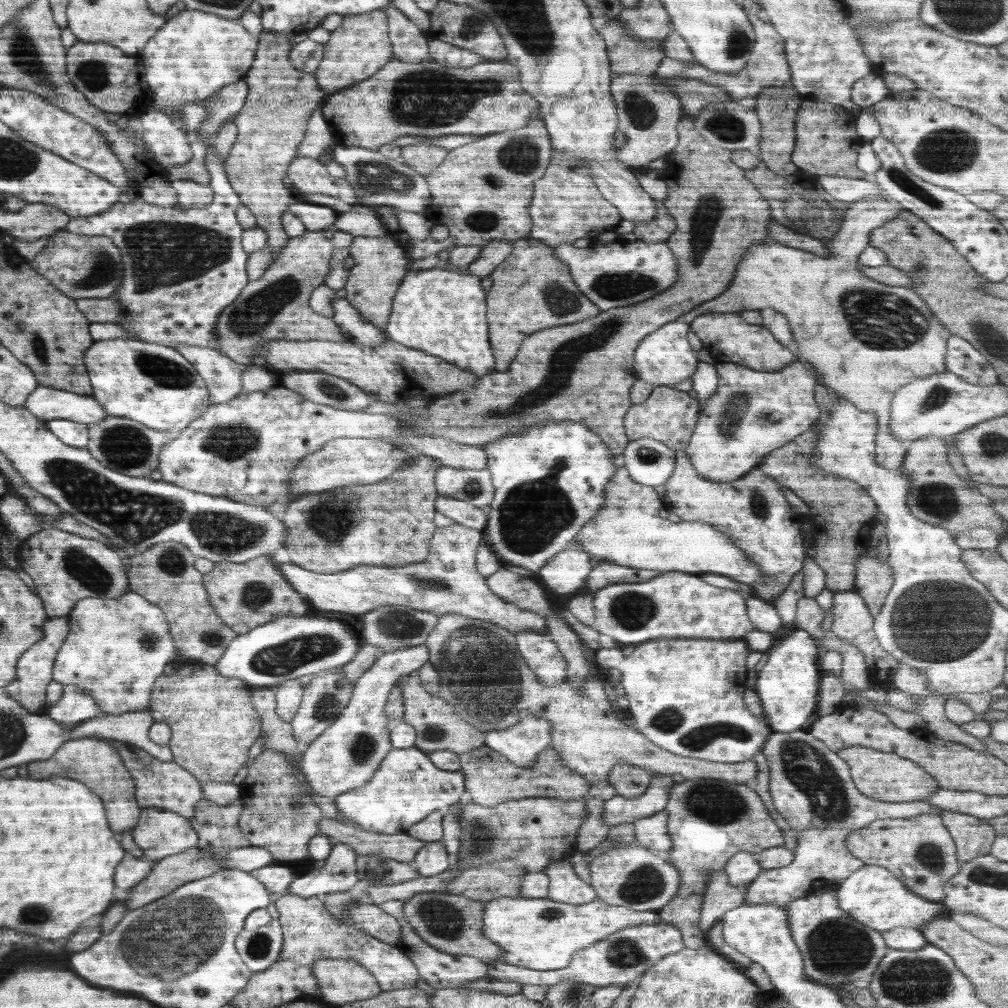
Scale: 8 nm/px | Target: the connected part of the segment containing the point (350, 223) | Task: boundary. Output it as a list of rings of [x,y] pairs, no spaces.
[[[354,204],[350,210],[338,214],[336,221],[330,227],[333,232],[341,231],[356,236],[382,237],[388,234],[384,224],[380,222],[374,208]]]

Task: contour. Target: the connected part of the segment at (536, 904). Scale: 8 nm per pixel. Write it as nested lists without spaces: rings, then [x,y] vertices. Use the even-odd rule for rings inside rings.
[[[497,898],[485,903],[483,933],[505,951],[494,961],[532,970],[558,970],[569,966],[573,954],[586,946],[639,924],[660,923],[657,912],[636,911],[625,905],[609,905],[602,899],[582,904],[548,898]]]

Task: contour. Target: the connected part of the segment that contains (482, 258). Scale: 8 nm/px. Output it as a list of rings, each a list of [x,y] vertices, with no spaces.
[[[489,240],[484,246],[481,246],[481,253],[466,268],[470,273],[480,278],[487,277],[499,264],[504,262],[504,259],[512,251],[511,241]]]

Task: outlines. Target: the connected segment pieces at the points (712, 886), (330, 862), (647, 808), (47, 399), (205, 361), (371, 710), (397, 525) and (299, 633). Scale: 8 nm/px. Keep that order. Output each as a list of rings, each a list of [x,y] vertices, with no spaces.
[[[725,869],[712,871],[701,906],[699,927],[703,932],[706,934],[726,912],[744,903],[746,891],[746,885],[735,887],[729,883]]]
[[[335,843],[330,854],[326,857],[326,864],[320,870],[297,874],[289,886],[288,893],[308,898],[318,894],[330,894],[349,891],[355,884],[359,884],[356,876],[357,852],[353,845]]]
[[[662,775],[658,778],[651,778],[650,785],[648,785],[644,794],[641,794],[638,798],[624,798],[618,795],[613,796],[604,803],[603,819],[605,825],[610,830],[613,826],[621,825],[622,823],[634,823],[639,818],[652,816],[653,814],[664,810],[666,803],[668,802],[670,789],[674,784],[675,782],[670,775]]]
[[[42,384],[29,394],[26,408],[48,422],[64,419],[88,425],[110,415],[93,395],[76,394]]]
[[[178,343],[175,350],[194,365],[206,383],[211,404],[228,402],[242,393],[242,373],[245,367],[240,363],[203,346]]]
[[[425,645],[400,649],[378,657],[358,678],[348,706],[318,738],[304,748],[301,772],[318,796],[335,798],[366,785],[372,779],[393,748],[389,737],[392,722],[384,714],[390,691],[402,676],[416,673],[427,663],[429,654]]]
[[[420,453],[380,482],[332,487],[324,492],[303,494],[292,500],[282,518],[287,526],[284,546],[290,562],[318,574],[334,574],[359,564],[392,564],[392,567],[399,567],[426,560],[430,541],[437,529],[433,523],[437,513],[435,500],[439,495],[435,487],[435,474],[440,466],[442,462],[438,459]]]
[[[286,616],[236,636],[212,666],[220,677],[234,678],[249,688],[277,687],[302,676],[338,670],[351,662],[362,645],[359,632],[344,621],[320,616]]]

